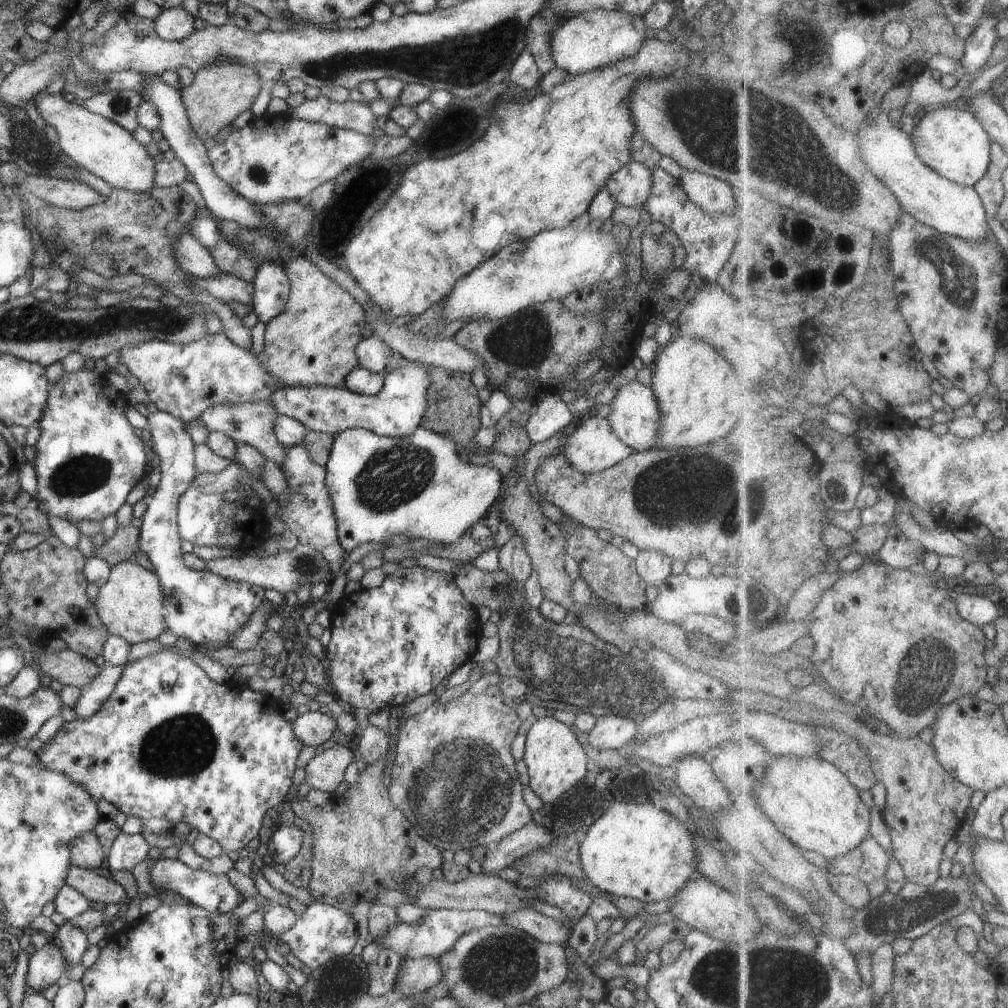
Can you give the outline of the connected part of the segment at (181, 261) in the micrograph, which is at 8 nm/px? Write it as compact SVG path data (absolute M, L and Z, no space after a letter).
M189 232L178 236L178 242L174 244L174 258L180 266L180 271L189 272L198 278L212 278L214 274L218 276L221 273L210 252Z

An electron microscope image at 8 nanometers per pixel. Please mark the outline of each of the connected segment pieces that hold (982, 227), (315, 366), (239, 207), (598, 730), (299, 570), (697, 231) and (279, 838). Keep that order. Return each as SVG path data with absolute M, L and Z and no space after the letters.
M883 111L874 124L864 124L859 131L862 138L862 154L870 170L888 184L888 188L898 196L904 210L908 210L916 220L937 228L940 232L960 236L978 244L996 238L988 220L988 209L984 206L983 196L976 187L964 186L948 180L934 168L930 168L924 158L918 154L910 133L899 124L892 123L890 114Z
M297 256L284 265L290 281L290 292L284 310L266 324L264 352L257 354L266 372L278 380L282 388L294 386L332 386L345 388L345 376L358 367L356 344L362 340L366 326L365 312L342 284L326 276L312 261Z
M142 74L144 76L144 84L140 88L141 100L144 102L152 102L152 106L156 106L158 114L160 114L160 132L163 134L163 138L166 138L169 143L169 148L174 151L175 158L181 160L186 166L188 173L194 178L194 182L200 189L200 194L205 202L207 210L215 216L215 218L222 218L222 220L234 220L238 224L244 224L246 228L252 228L252 230L264 230L266 228L266 222L262 220L262 214L250 204L249 200L246 200L243 196L235 193L219 175L214 172L212 164L210 164L210 158L204 141L200 140L188 120L186 114L186 108L181 99L180 89L176 89L166 82L164 82L160 76L154 74Z
M618 716L596 717L596 724L589 732L589 744L596 750L618 750L637 732L636 718L618 718Z
M300 543L296 545L294 550L287 551L284 549L269 557L265 555L262 558L257 558L252 557L252 555L245 555L245 557L238 559L227 556L206 560L205 570L220 576L220 578L226 578L226 580L243 582L291 595L294 595L294 592L302 586L310 587L313 590L323 587L324 583L330 581L332 575L329 570L329 562L326 562L312 546Z
M659 166L653 170L652 190L644 207L650 213L652 221L661 222L666 228L670 228L682 242L686 253L683 269L691 274L693 279L691 287L717 282L720 270L728 262L735 242L739 238L737 224L727 221L725 217L708 216L686 196L678 179Z
M281 825L268 841L268 855L275 864L286 864L296 858L304 844L304 832L297 825Z

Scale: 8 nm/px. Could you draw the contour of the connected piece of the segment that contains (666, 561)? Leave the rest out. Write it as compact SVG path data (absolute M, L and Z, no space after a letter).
M639 550L638 556L633 559L637 565L638 576L652 586L661 586L670 576L674 562L672 557L659 551Z

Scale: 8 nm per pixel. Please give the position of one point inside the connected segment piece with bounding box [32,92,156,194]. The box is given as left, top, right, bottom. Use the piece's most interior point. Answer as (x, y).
(90, 141)

